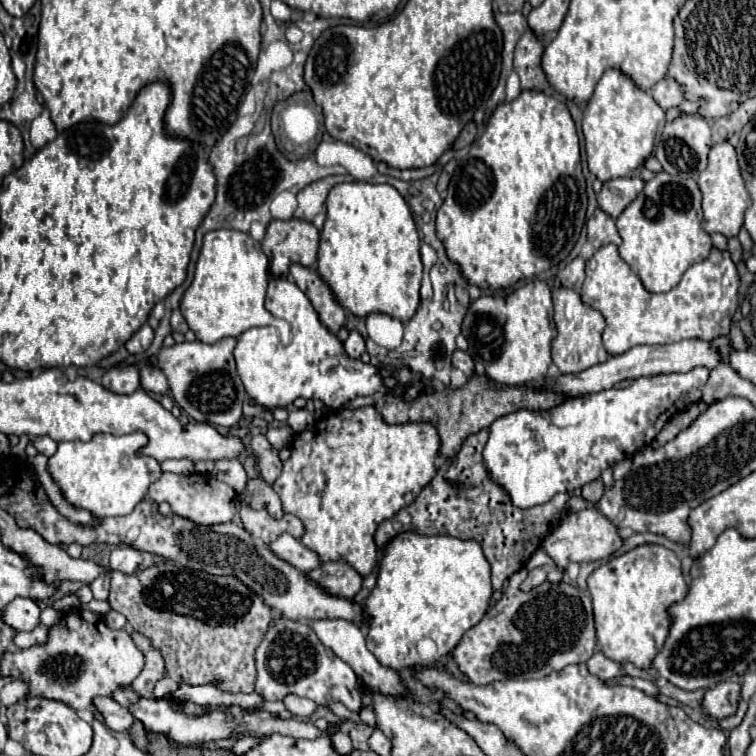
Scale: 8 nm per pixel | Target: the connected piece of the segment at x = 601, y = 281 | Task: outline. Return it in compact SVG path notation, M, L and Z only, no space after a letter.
M615 244L599 248L591 260L587 260L587 278L583 282L581 298L591 308L599 310L605 320L603 346L609 354L623 354L639 344L671 344L685 338L713 340L717 336L727 336L731 328L731 318L739 306L739 286L741 278L729 250L711 248L711 254L693 264L681 282L661 294L649 292L641 278L627 266L619 256Z

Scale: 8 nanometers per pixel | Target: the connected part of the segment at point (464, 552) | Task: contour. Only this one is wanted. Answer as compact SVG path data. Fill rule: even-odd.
M413 530L401 532L387 544L385 556L379 566L379 578L369 598L365 600L365 614L369 616L367 624L367 648L375 654L375 658L393 670L403 670L407 666L421 664L417 652L417 642L421 638L431 638L437 644L437 658L447 656L455 644L463 638L463 634L479 624L489 610L489 602L493 596L491 586L491 566L475 540L461 540L455 536L423 536Z

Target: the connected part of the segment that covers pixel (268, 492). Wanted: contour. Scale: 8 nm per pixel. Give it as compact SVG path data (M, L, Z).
M253 478L253 480L249 480L247 490L249 490L249 496L251 496L251 508L253 508L253 510L267 508L269 514L271 514L273 518L277 518L277 520L283 516L283 508L281 508L279 496L275 494L275 490L273 490L263 478Z

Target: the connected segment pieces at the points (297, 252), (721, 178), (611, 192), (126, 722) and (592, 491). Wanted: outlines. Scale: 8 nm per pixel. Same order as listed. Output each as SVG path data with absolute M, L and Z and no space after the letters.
M271 220L267 234L261 242L263 252L269 258L273 276L289 276L289 266L299 262L313 266L319 248L319 230L305 220Z
M719 142L711 148L709 152L709 164L707 168L699 174L697 180L701 194L703 194L703 230L713 234L721 232L723 236L737 236L739 228L743 226L743 212L751 206L749 192L745 188L745 182L741 178L741 170L737 164L737 154L731 142Z
M631 176L631 178L615 178L615 180L607 180L603 182L601 192L597 194L597 202L599 208L603 212L607 212L611 218L617 218L623 208L635 200L635 196L643 190L643 180L639 176Z
M107 698L107 700L95 700L95 706L99 708L99 712L103 712L105 716L105 722L111 730L115 732L127 732L133 724L133 716L127 708L119 706L113 698Z
M595 480L595 484L585 484L583 486L583 500L595 506L603 498L603 482Z

